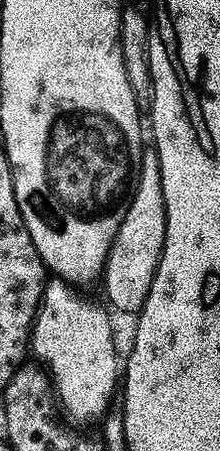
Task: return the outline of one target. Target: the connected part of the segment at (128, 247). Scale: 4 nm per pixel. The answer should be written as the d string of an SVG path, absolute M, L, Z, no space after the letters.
M152 143L145 144L141 155L141 173L130 198L128 212L120 223L103 267L102 282L107 304L115 311L138 314L152 287L167 233L167 211L164 209L163 182L160 181L159 153Z

